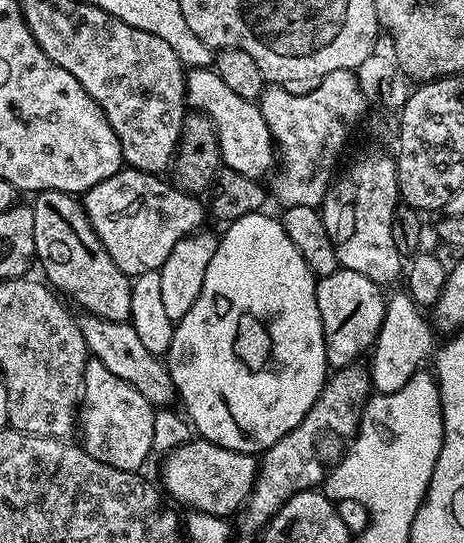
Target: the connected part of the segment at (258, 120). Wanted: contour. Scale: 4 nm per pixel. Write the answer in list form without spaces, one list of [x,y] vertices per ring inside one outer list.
[[[213,67],[191,68],[187,72],[186,104],[191,110],[203,113],[214,124],[223,166],[255,179],[265,178],[275,168],[276,146],[261,109],[255,102],[240,99],[240,95],[224,84],[224,79],[220,79]]]

